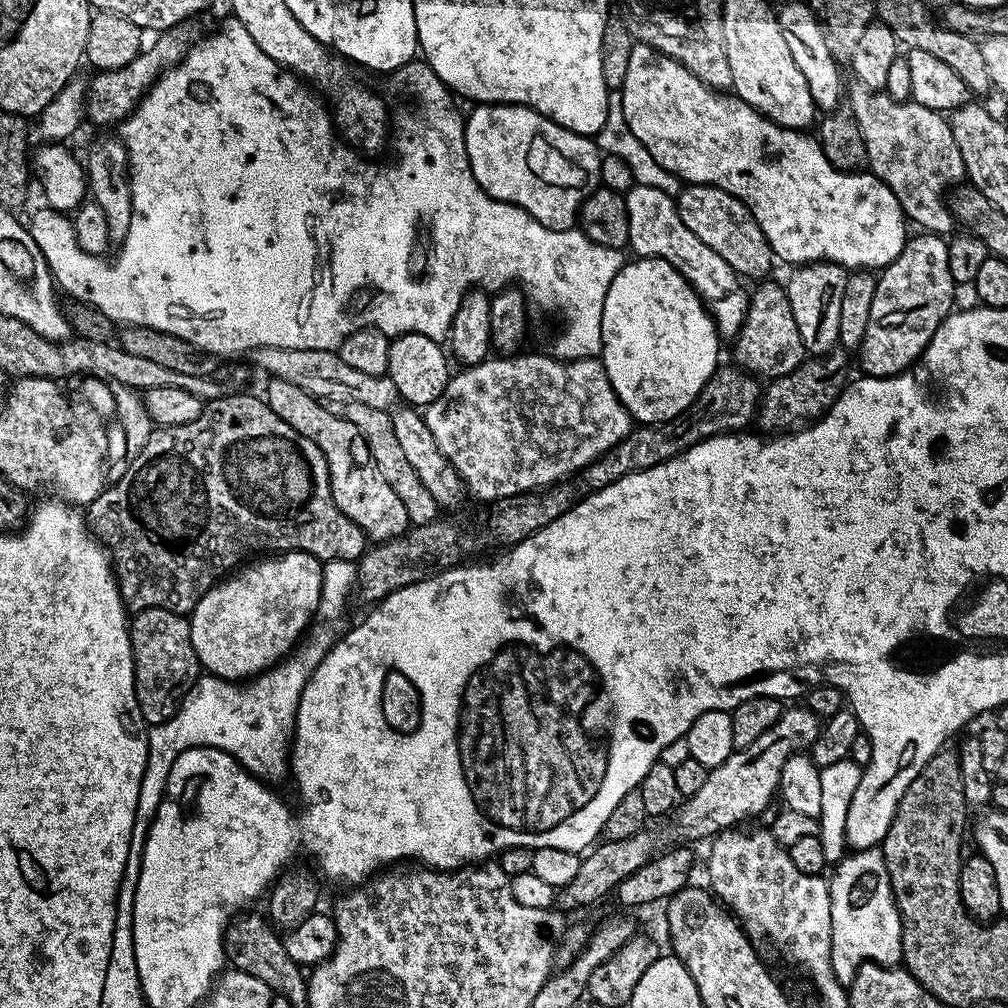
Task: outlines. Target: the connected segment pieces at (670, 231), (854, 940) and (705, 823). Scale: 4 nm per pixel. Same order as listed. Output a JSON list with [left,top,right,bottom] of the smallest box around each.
[[623,183,749,338],[830,847,902,986],[675,706,822,841]]

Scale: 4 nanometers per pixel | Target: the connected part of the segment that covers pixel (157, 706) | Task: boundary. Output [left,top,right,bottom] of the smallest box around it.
[130,608,200,725]

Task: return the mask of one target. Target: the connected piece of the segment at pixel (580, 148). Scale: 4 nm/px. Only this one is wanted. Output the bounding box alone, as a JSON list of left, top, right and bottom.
[464,104,602,230]

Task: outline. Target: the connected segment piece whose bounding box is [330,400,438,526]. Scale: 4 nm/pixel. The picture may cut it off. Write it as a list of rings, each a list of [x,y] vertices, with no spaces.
[[[334,400],[331,401],[330,407],[335,416],[346,418],[346,422],[354,422],[354,426],[358,426],[358,434],[362,434],[362,438],[378,466],[378,474],[382,474],[382,478],[386,478],[390,490],[394,490],[394,494],[398,494],[402,506],[406,506],[409,525],[429,524],[431,520],[437,519],[438,506],[434,502],[434,496],[430,494],[430,490],[426,490],[426,486],[422,486],[422,478],[418,478],[414,466],[410,466],[405,452],[402,451],[402,445],[398,443],[398,437],[394,434],[391,415],[382,410],[374,410],[374,406],[366,406],[362,402]]]

